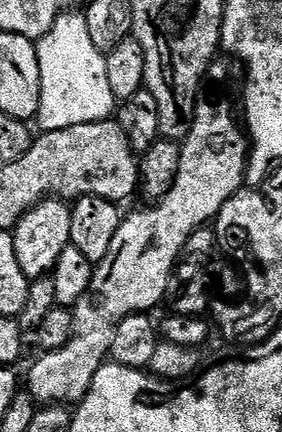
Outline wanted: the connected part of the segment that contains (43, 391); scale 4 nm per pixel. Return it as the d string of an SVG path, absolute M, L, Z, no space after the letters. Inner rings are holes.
M228 58L213 60L206 70L196 98L192 129L182 141L178 178L170 194L121 219L106 258L95 265L90 290L71 309L74 330L70 342L53 352L44 352L28 372L26 391L37 405L79 405L94 382L94 374L109 359L110 342L114 342L118 322L136 312L151 313L151 308L169 295L172 274L186 238L212 222L208 220L219 217L224 203L241 191L240 183L246 180L250 159L250 140L242 127L237 101L236 104L232 101L238 96L238 84L232 79L241 72L241 65Z

